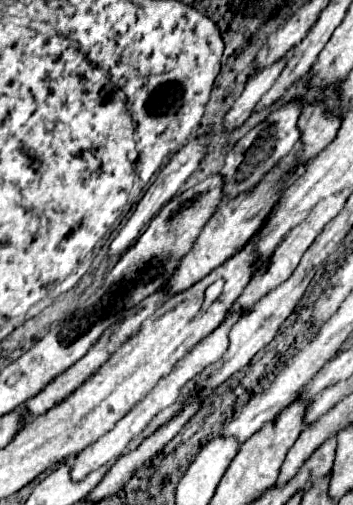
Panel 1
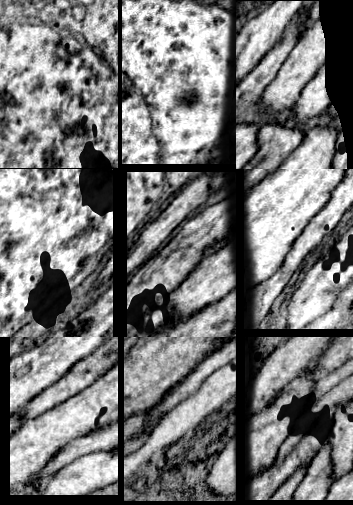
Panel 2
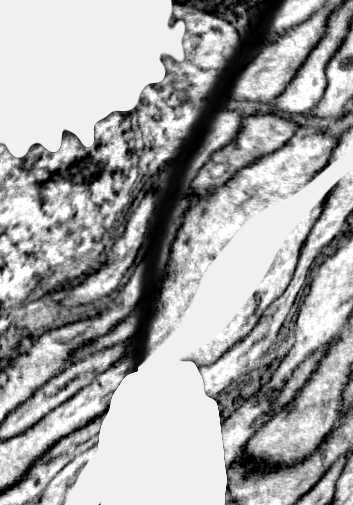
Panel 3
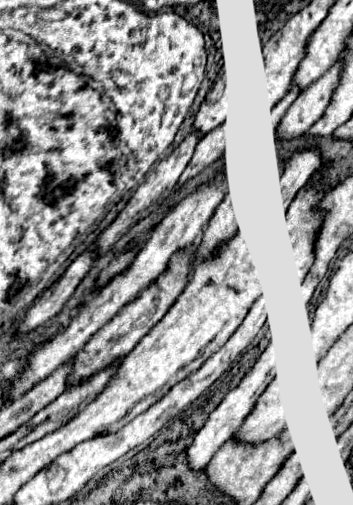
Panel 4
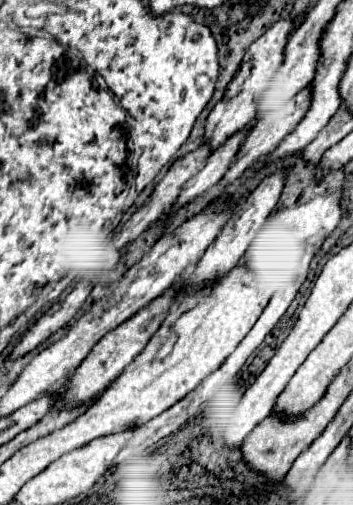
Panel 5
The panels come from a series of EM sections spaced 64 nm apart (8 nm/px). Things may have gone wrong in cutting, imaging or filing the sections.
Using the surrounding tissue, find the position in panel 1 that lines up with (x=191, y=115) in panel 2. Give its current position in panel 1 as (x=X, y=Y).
(x=166, y=120)

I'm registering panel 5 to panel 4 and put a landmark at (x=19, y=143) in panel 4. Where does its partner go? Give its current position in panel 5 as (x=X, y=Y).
(x=51, y=137)

